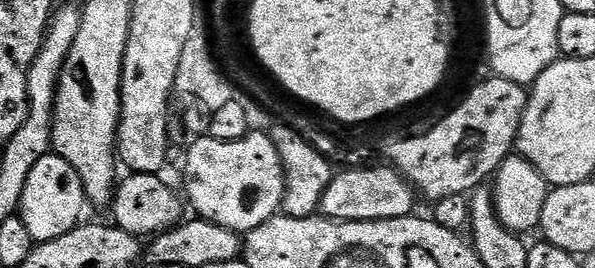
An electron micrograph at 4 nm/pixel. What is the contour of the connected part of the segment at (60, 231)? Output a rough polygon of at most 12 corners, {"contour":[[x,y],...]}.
{"contour":[[56,154],[27,174],[19,215],[37,244],[82,223],[75,166]]}

